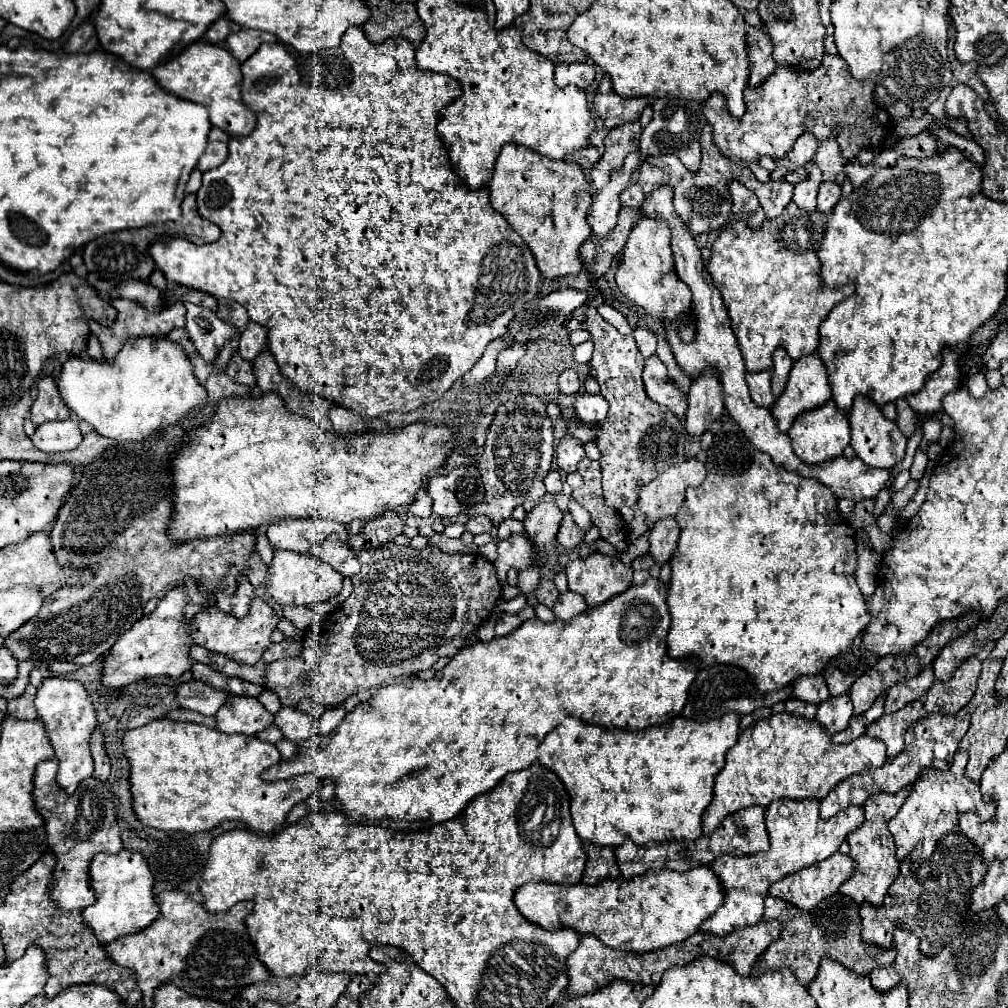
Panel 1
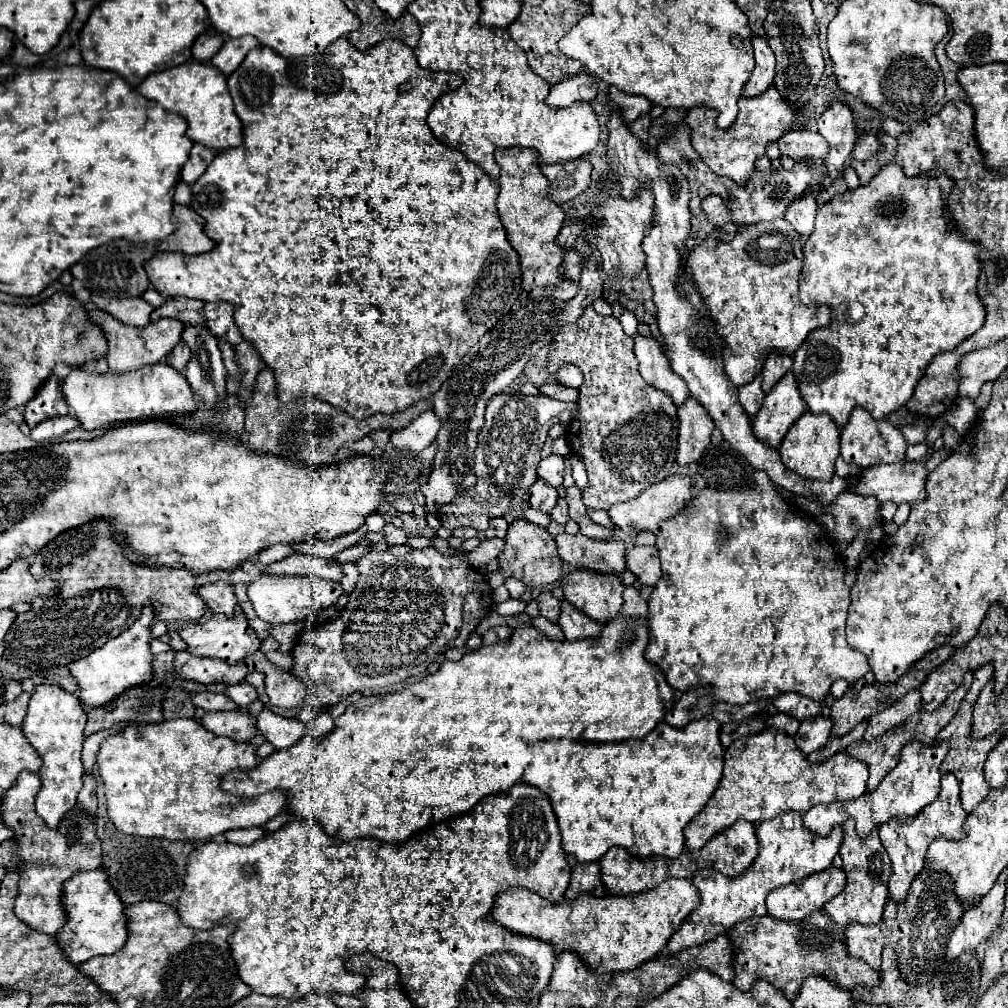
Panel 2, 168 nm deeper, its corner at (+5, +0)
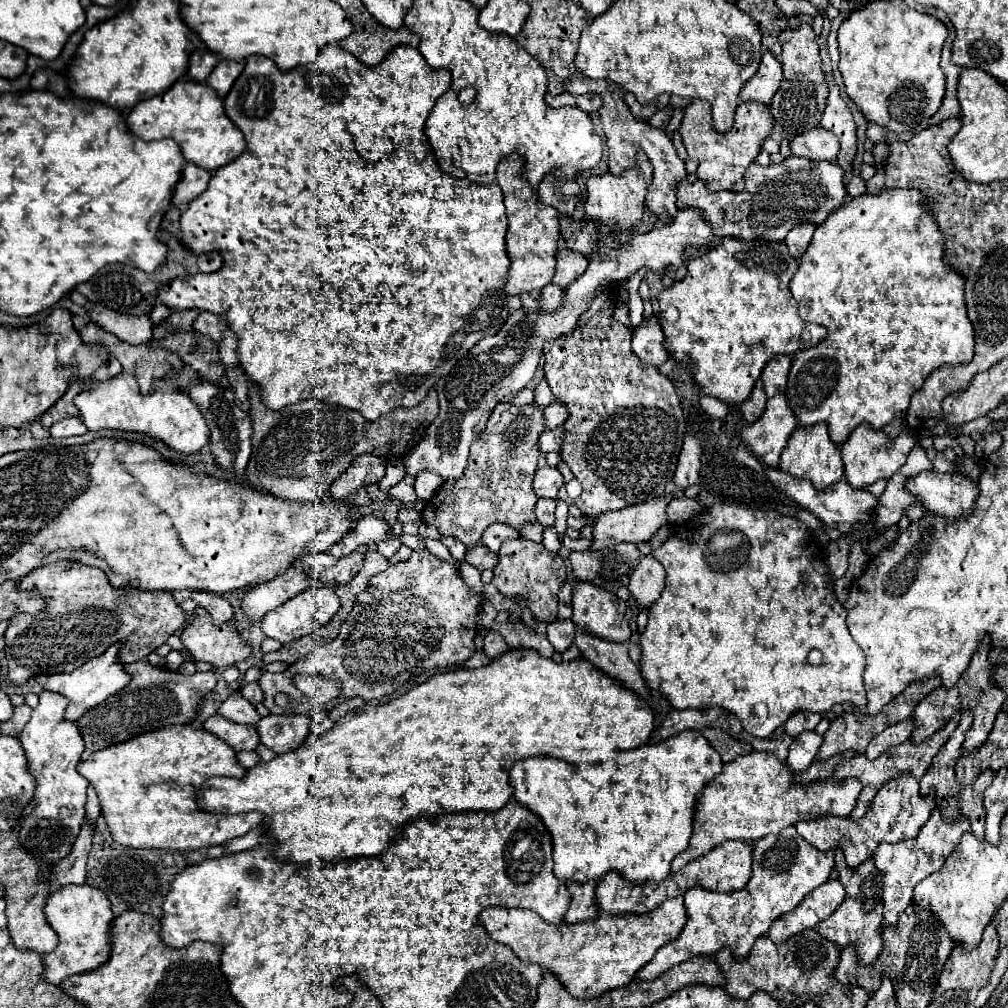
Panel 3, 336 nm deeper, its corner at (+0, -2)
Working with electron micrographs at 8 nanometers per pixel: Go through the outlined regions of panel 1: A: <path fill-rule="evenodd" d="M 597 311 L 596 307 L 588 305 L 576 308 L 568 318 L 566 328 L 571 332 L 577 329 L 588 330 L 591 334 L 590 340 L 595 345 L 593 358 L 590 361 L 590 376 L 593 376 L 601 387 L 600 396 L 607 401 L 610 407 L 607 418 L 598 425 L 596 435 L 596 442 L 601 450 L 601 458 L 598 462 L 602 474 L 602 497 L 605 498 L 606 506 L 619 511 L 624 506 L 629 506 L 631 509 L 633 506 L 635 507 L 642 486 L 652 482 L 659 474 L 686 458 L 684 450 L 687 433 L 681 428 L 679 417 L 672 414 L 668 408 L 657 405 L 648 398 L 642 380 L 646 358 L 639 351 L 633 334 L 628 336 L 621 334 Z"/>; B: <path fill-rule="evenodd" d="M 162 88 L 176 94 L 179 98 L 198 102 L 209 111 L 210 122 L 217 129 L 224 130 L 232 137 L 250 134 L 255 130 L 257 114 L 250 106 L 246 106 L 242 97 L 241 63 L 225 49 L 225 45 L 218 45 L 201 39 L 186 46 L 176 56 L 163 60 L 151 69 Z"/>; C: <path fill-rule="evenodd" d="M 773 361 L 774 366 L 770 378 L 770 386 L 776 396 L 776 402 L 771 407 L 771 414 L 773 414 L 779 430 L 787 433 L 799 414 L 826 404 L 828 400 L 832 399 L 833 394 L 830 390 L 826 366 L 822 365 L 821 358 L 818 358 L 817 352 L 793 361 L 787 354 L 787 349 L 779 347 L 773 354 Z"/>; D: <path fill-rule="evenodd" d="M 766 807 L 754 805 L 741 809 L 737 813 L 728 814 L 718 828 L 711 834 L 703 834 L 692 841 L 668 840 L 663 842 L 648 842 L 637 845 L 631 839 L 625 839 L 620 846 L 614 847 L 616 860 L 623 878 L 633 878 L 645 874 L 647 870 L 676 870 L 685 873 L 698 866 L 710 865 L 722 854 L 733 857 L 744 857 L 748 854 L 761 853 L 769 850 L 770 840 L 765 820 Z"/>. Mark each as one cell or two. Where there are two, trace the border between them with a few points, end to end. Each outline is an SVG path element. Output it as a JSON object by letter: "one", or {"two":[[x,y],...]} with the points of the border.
{"A":"one","B":"one","C":{"two":[[794,361],[788,374],[786,385],[778,398]]},"D":"one"}

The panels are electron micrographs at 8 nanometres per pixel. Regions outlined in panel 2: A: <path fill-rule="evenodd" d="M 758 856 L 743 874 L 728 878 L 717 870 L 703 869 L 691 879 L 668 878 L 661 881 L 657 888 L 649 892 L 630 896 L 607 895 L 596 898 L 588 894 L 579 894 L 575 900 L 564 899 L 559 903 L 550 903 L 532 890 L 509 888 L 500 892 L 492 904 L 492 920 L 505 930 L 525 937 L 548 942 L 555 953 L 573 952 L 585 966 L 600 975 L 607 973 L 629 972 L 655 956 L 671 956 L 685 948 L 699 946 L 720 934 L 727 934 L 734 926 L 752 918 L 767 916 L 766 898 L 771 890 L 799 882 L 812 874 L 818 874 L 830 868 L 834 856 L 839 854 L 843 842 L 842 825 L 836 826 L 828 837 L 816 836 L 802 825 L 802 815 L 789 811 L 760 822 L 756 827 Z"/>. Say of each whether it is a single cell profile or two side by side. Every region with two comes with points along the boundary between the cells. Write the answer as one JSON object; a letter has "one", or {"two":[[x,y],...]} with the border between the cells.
{"A":{"two":[[691,879],[698,894],[698,903],[671,934],[659,954]]}}

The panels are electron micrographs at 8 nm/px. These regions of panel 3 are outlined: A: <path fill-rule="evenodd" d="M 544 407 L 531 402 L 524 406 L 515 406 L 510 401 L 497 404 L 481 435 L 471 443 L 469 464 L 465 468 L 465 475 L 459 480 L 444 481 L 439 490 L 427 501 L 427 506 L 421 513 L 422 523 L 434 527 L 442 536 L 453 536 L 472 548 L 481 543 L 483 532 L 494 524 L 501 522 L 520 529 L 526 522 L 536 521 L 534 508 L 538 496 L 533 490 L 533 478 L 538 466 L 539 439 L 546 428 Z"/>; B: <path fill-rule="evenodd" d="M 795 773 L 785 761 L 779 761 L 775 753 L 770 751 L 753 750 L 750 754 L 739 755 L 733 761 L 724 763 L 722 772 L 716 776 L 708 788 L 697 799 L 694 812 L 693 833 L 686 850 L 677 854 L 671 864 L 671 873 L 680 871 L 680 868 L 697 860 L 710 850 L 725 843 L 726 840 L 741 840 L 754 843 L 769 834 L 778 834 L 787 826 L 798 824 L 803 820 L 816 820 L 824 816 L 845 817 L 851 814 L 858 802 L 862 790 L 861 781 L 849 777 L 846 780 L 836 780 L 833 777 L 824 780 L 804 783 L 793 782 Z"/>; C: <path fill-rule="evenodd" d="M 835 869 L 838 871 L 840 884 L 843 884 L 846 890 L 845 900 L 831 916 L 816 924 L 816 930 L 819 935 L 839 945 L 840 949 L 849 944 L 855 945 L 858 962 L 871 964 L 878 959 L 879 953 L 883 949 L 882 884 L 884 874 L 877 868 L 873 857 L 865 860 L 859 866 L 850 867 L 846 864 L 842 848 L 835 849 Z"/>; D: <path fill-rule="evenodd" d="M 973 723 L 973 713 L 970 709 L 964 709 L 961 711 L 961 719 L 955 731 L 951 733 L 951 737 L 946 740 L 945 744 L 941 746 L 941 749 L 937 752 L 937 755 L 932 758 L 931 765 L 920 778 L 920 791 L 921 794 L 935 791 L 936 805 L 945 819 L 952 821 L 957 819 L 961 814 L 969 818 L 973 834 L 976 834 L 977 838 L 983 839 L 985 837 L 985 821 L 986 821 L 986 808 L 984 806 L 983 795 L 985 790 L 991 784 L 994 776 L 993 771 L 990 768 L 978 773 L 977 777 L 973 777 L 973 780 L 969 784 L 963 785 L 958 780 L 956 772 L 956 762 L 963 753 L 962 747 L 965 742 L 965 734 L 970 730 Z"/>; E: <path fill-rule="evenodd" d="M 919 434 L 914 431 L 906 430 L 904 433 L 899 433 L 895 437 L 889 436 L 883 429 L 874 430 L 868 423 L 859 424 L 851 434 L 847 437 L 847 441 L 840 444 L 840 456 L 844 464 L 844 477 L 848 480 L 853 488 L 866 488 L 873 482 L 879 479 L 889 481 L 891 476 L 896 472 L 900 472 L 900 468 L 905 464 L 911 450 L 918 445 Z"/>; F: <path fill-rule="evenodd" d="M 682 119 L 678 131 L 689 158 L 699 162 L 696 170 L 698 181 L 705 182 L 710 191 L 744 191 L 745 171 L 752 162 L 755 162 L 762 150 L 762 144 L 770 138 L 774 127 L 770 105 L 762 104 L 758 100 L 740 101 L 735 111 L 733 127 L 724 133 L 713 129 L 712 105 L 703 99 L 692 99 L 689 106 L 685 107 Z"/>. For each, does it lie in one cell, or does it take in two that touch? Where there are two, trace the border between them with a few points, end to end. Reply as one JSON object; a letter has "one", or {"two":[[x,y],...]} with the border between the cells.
{"A":"one","B":"one","C":"one","D":"one","E":"one","F":"one"}

